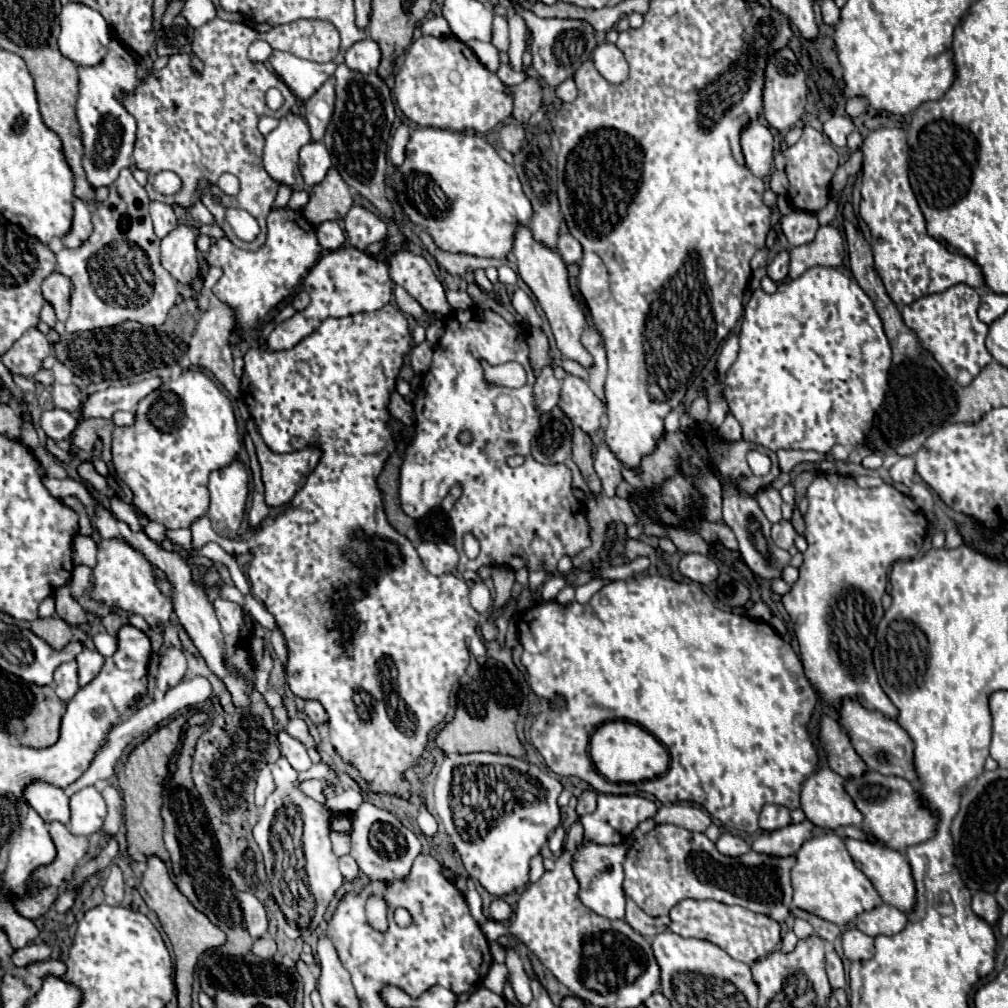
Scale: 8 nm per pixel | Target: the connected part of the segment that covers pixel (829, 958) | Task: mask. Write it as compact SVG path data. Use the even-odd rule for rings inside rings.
M834 949L826 951L826 973L828 973L828 979L830 979L832 987L846 987L842 959L838 957L838 953Z

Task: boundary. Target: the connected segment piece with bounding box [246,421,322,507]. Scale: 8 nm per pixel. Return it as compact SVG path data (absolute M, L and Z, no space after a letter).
M250 421L246 423L246 429L256 445L256 453L258 453L258 461L260 461L260 467L262 467L262 481L264 481L264 487L266 487L266 503L270 507L280 507L280 505L286 505L294 493L306 483L306 477L314 471L314 467L318 465L320 457L322 457L322 451L316 447L316 445L308 445L300 451L294 451L294 453L286 453L286 455L280 455L280 453L274 453L268 449L268 445L262 441L260 433L256 431L256 425Z

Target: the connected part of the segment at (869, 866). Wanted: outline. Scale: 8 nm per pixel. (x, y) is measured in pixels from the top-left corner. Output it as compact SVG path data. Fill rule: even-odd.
M844 839L844 845L850 853L850 857L854 859L854 865L858 869L864 871L864 875L872 881L872 885L876 887L876 891L880 893L882 901L908 913L912 911L914 907L914 879L912 879L912 873L910 873L910 865L906 861L906 857L898 851L890 851L886 847L880 847L880 845L874 845L870 841L858 841L858 839Z

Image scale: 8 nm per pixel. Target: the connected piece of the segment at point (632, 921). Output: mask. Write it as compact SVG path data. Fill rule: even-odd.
M628 899L628 903L626 903L626 923L634 929L634 931L638 931L638 933L642 933L644 937L654 937L654 935L658 935L660 931L666 931L670 925L669 916L659 916L656 919L652 919L651 916L647 915L642 911L634 901Z

